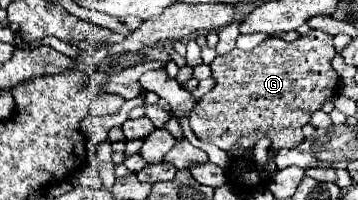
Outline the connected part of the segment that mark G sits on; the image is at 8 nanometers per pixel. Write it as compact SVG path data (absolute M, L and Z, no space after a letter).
M311 30L309 34L299 36L293 42L267 38L249 52L235 48L225 56L217 56L209 64L211 78L215 80L215 88L203 98L199 98L195 108L191 110L189 114L191 130L199 140L207 140L219 146L223 152L229 152L233 146L239 146L243 152L247 152L249 148L255 148L261 136L271 138L269 152L277 152L279 148L299 146L305 140L301 128L309 122L311 114L315 110L321 110L323 102L339 92L339 76L331 66L333 56L335 56L333 36L321 30Z

